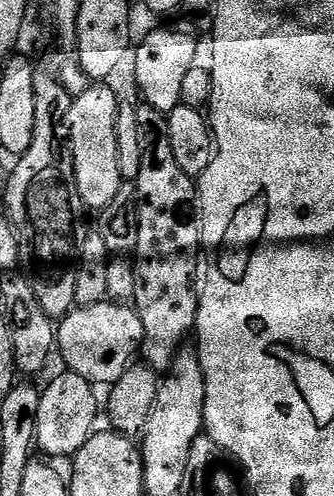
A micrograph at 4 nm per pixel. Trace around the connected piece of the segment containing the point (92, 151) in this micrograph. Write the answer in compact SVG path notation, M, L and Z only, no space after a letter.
M90 84L84 92L76 95L69 109L69 135L73 145L75 176L79 196L90 211L99 212L119 192L123 181L119 172L119 144L115 136L119 94L109 84Z

